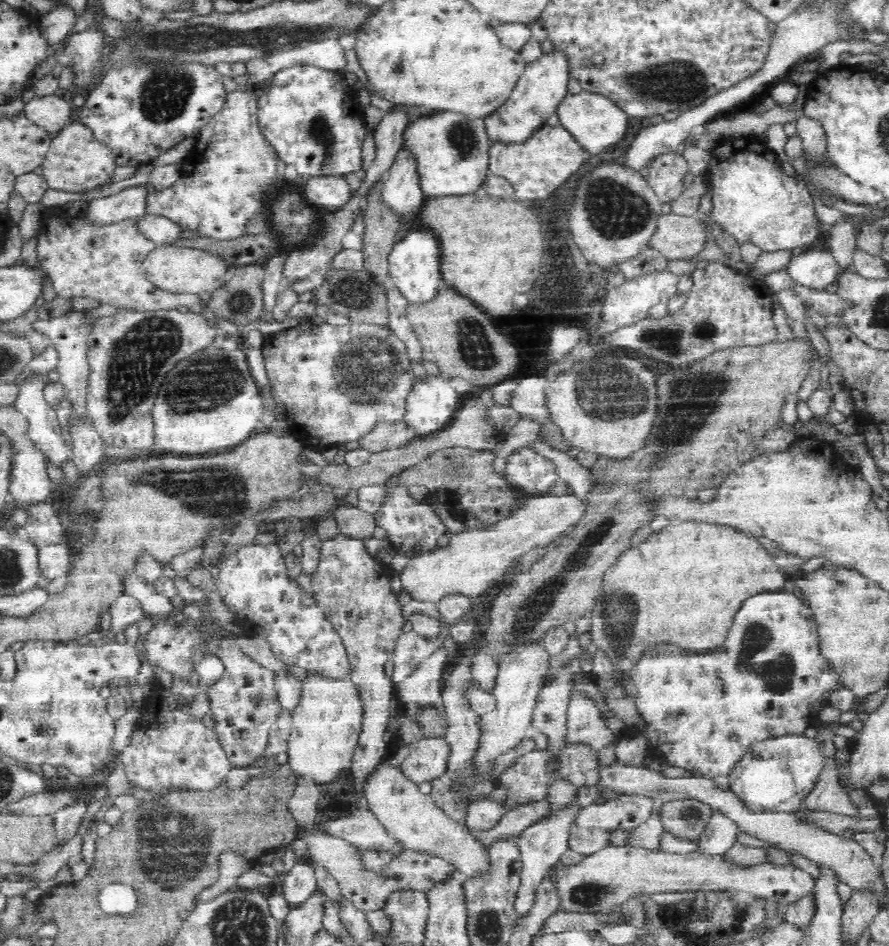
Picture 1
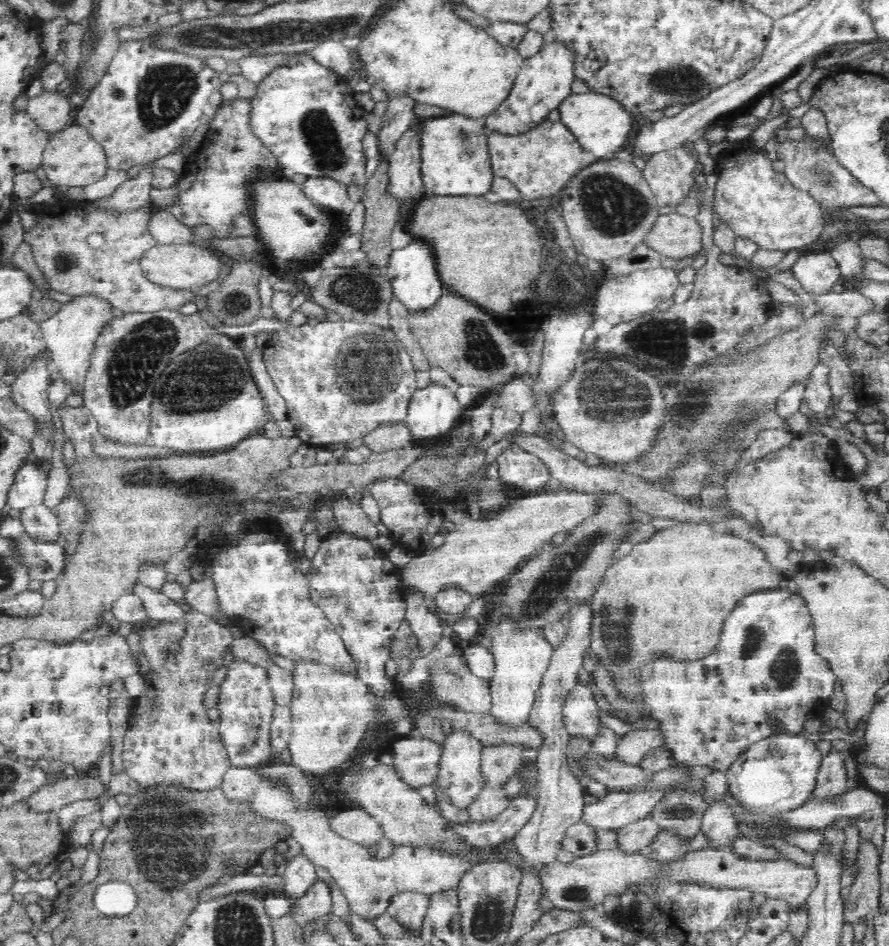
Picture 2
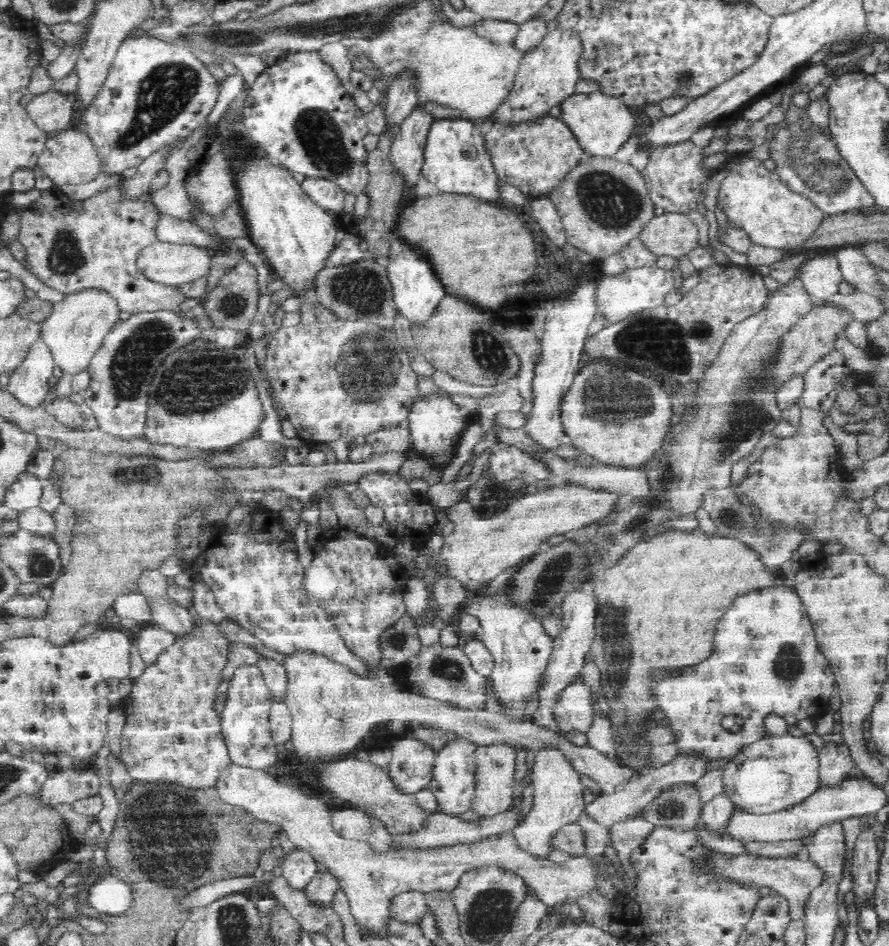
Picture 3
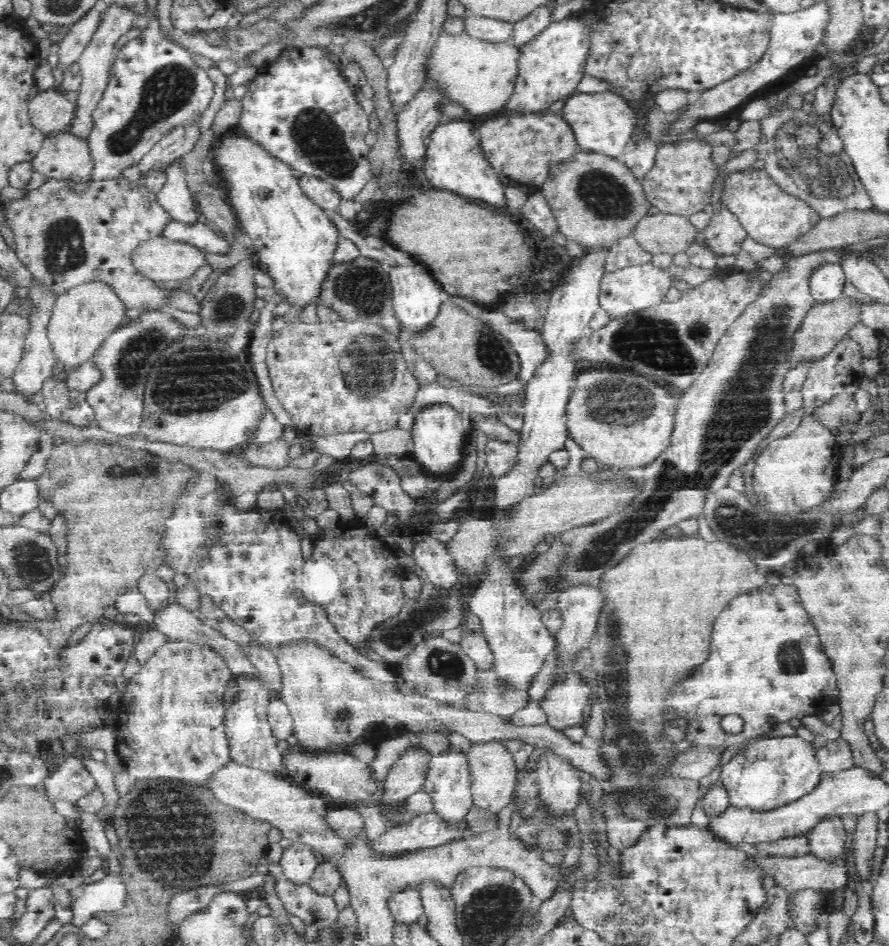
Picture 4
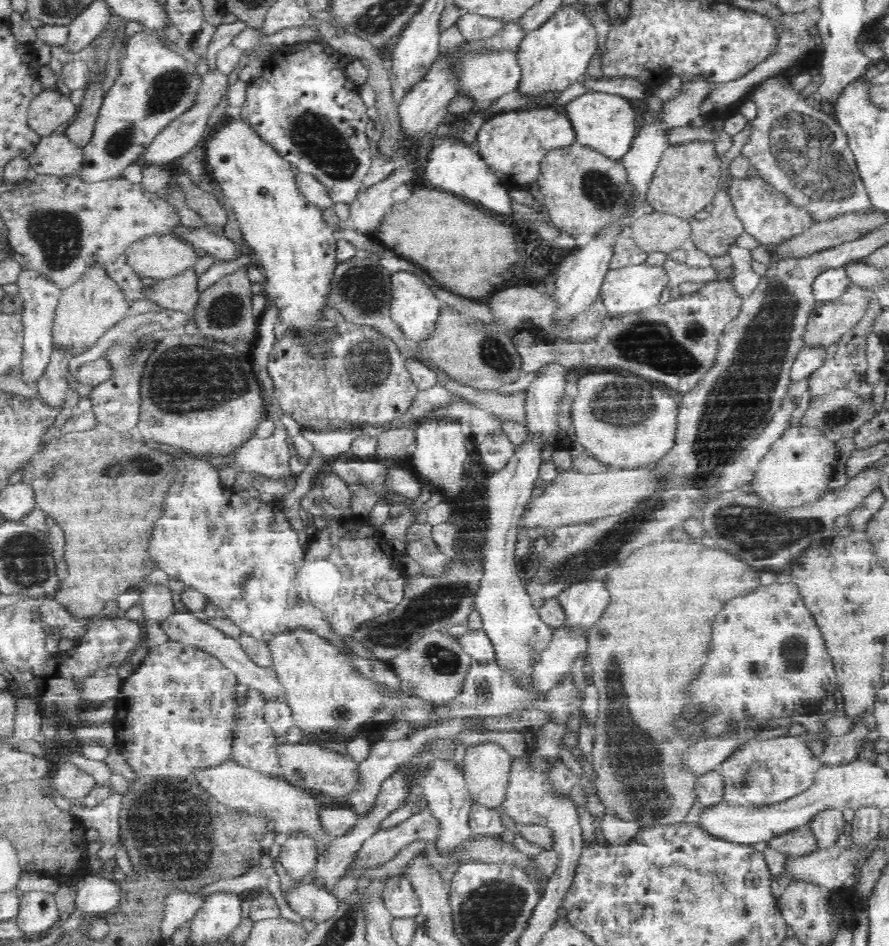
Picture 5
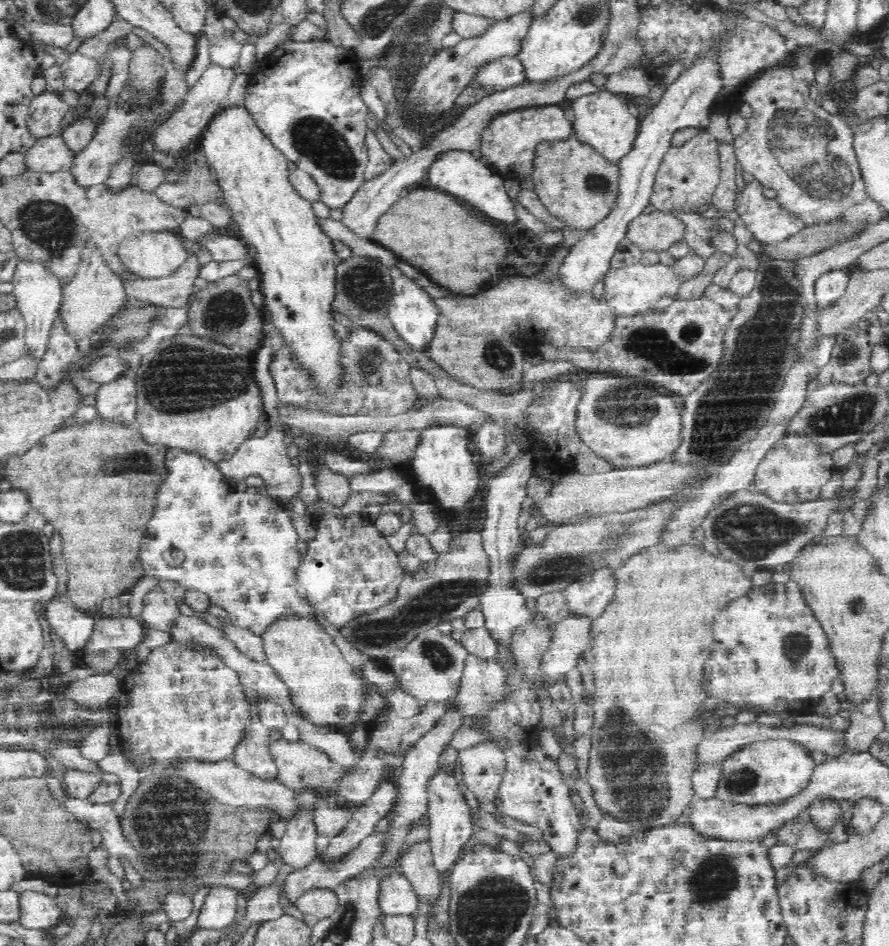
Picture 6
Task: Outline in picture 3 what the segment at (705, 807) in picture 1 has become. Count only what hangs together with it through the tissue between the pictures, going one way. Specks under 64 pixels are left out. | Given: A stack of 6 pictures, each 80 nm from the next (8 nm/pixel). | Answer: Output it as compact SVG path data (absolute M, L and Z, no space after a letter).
M676 783L660 791L636 816L656 827L697 829L701 808L696 784Z

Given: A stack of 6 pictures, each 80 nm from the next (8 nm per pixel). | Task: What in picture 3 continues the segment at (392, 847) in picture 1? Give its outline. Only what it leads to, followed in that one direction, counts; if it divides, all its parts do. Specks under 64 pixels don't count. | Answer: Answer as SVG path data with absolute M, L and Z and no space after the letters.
M347 804L331 815L331 825L340 836L360 840L367 840L371 827L366 812Z

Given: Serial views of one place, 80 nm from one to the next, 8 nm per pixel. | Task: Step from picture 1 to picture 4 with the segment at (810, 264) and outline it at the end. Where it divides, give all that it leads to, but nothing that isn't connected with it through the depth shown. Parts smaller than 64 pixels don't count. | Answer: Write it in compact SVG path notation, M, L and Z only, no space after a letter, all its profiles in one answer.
M828 264L820 266L814 272L809 289L818 304L825 303L843 295L846 281L847 278L841 264Z

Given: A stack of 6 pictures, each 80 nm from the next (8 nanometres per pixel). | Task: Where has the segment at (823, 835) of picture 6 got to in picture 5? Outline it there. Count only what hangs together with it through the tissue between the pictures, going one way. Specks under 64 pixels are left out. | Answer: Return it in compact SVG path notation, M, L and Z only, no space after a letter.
M810 823L779 834L766 843L770 848L778 850L788 857L801 857L819 849L818 839L816 839Z

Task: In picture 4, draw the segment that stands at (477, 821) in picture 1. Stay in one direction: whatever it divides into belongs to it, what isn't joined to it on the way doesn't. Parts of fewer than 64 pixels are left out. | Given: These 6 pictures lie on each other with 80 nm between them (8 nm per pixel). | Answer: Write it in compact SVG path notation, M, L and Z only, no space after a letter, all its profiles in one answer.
M502 742L471 744L466 752L470 775L473 806L498 814L511 801L511 790L514 788L515 774L518 772L512 754Z

